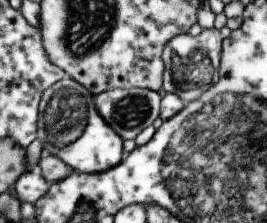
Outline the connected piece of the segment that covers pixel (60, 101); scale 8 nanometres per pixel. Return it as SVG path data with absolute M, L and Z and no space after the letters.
M64 73L59 81L55 81L49 89L43 90L41 97L39 97L37 113L36 138L41 141L43 154L57 157L73 172L101 173L105 169L115 167L124 157L123 149L121 149L122 139L101 119L101 115L97 113L94 107L94 97L67 74Z

